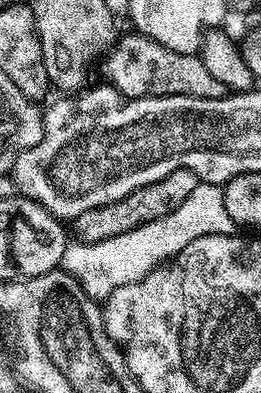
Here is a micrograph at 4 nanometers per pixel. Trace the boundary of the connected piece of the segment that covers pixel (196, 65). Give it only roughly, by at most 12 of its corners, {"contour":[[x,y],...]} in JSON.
{"contour":[[121,35],[101,77],[123,96],[221,100],[199,55]]}

